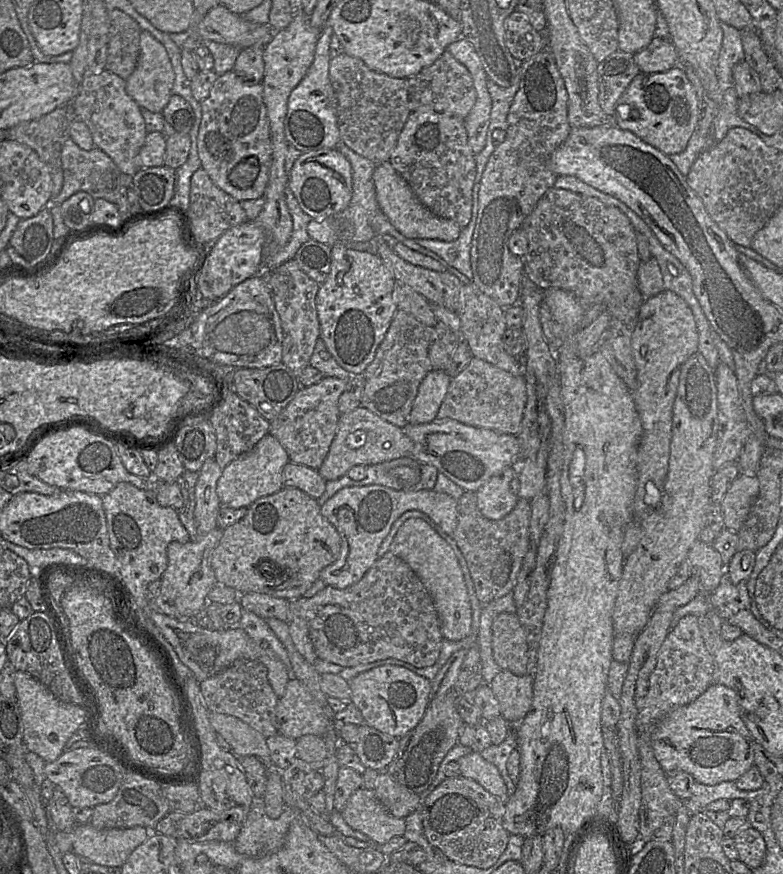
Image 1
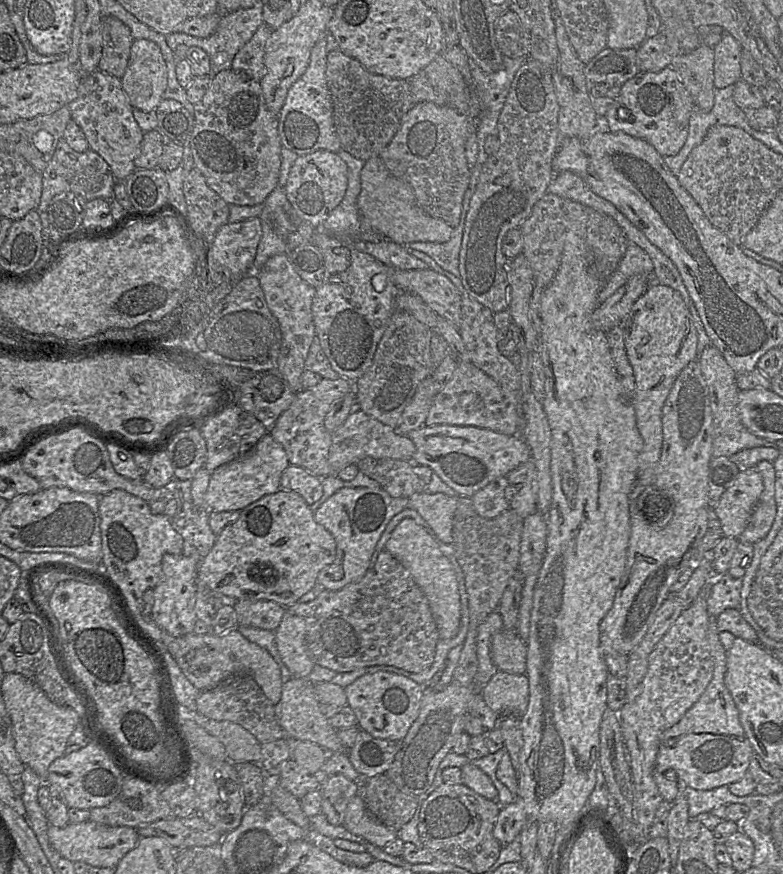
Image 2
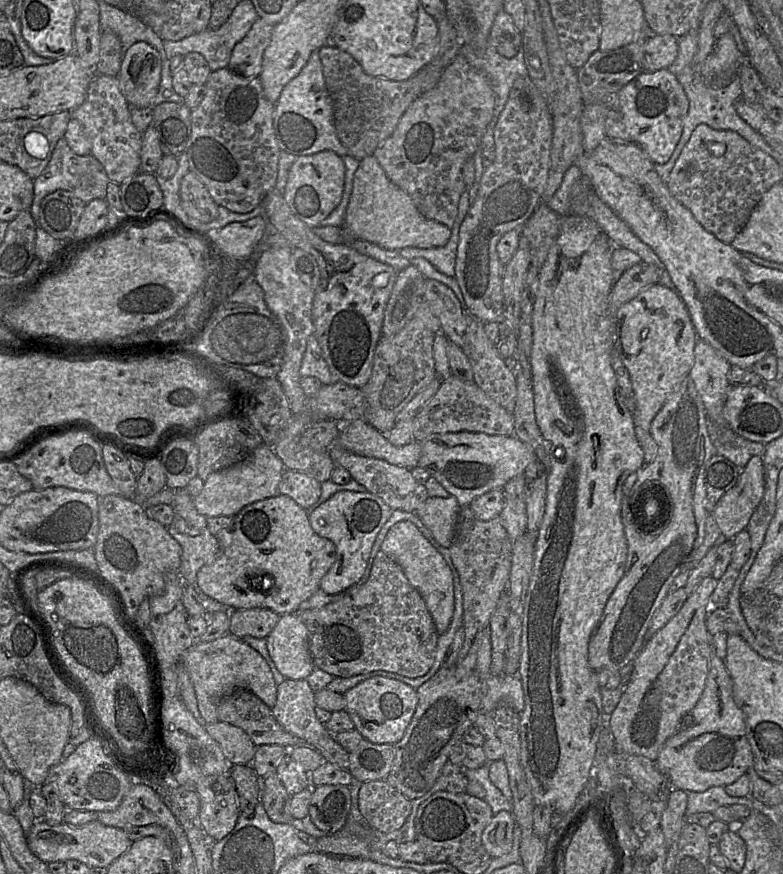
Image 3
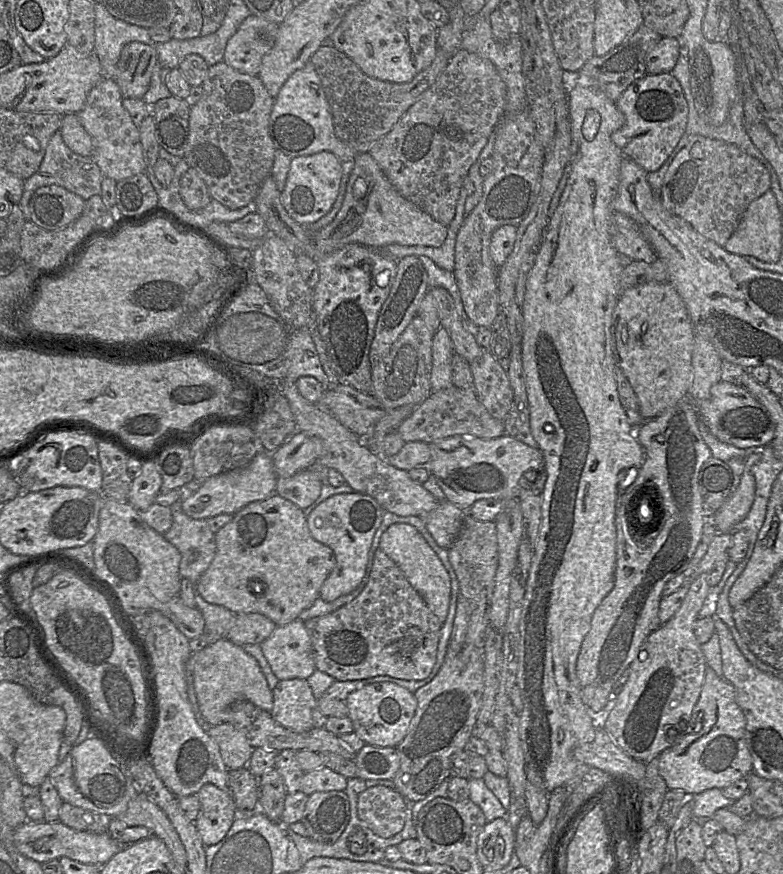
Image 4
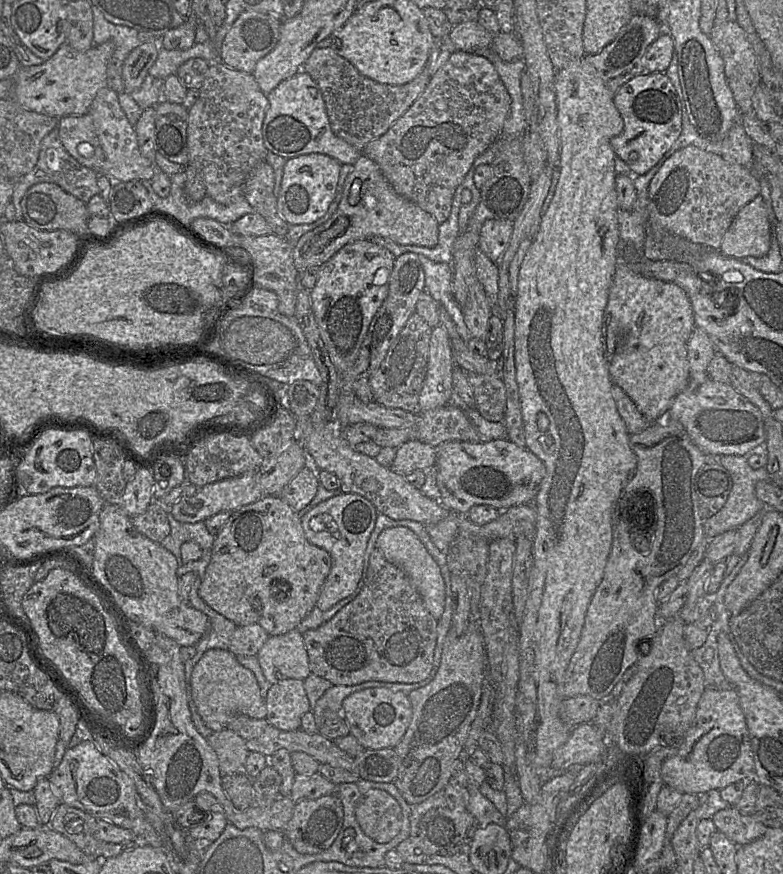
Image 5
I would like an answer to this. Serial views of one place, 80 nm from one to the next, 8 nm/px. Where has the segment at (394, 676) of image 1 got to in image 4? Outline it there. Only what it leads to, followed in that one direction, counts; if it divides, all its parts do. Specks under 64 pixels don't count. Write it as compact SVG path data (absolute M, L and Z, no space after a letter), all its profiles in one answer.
M376 682L351 692L345 699L353 732L365 744L396 747L405 737L417 708L412 692L392 682Z

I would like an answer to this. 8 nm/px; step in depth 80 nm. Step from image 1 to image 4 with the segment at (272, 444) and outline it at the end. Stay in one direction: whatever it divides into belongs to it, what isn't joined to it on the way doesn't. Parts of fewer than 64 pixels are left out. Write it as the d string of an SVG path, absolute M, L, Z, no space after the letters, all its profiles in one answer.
M258 453L248 465L208 478L193 495L181 500L182 511L192 519L209 519L220 514L234 515L246 505L262 501L276 494L278 476L271 453Z

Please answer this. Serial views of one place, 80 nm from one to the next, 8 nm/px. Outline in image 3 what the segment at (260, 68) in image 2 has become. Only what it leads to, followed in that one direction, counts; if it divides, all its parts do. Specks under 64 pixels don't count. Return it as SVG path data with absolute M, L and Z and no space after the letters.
M258 18L245 37L234 46L229 68L241 76L259 77L264 51L270 43L273 30L274 25Z

